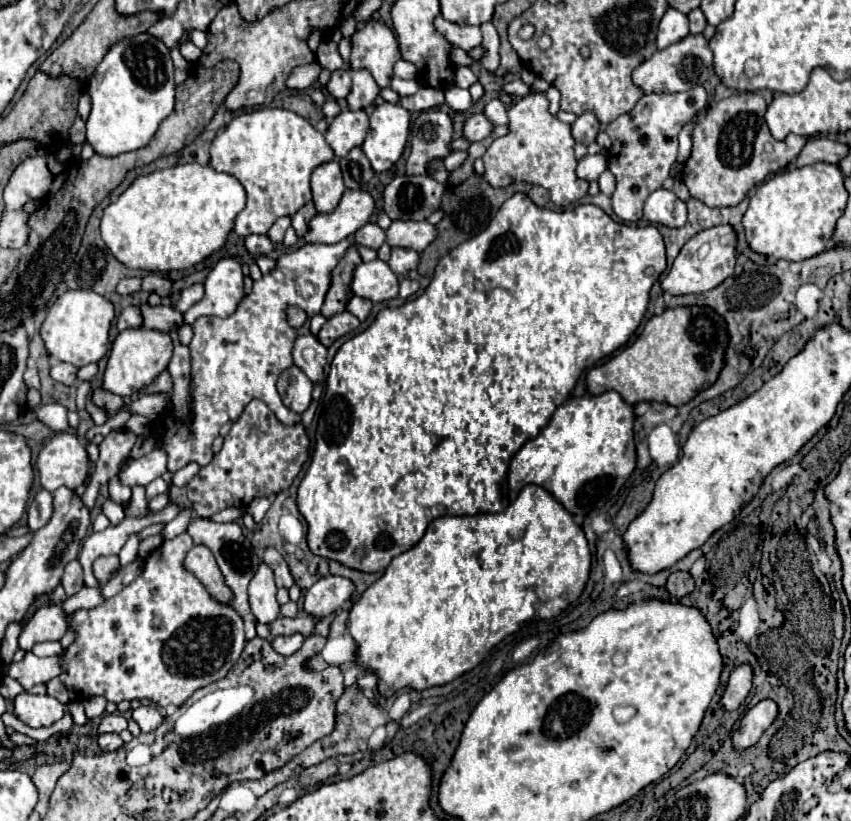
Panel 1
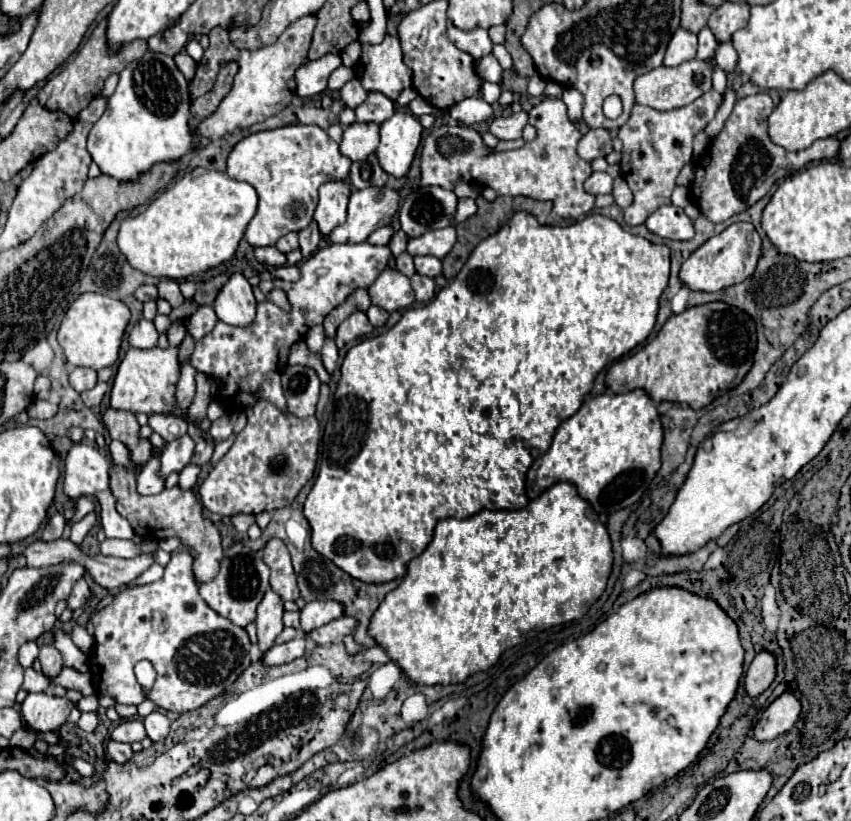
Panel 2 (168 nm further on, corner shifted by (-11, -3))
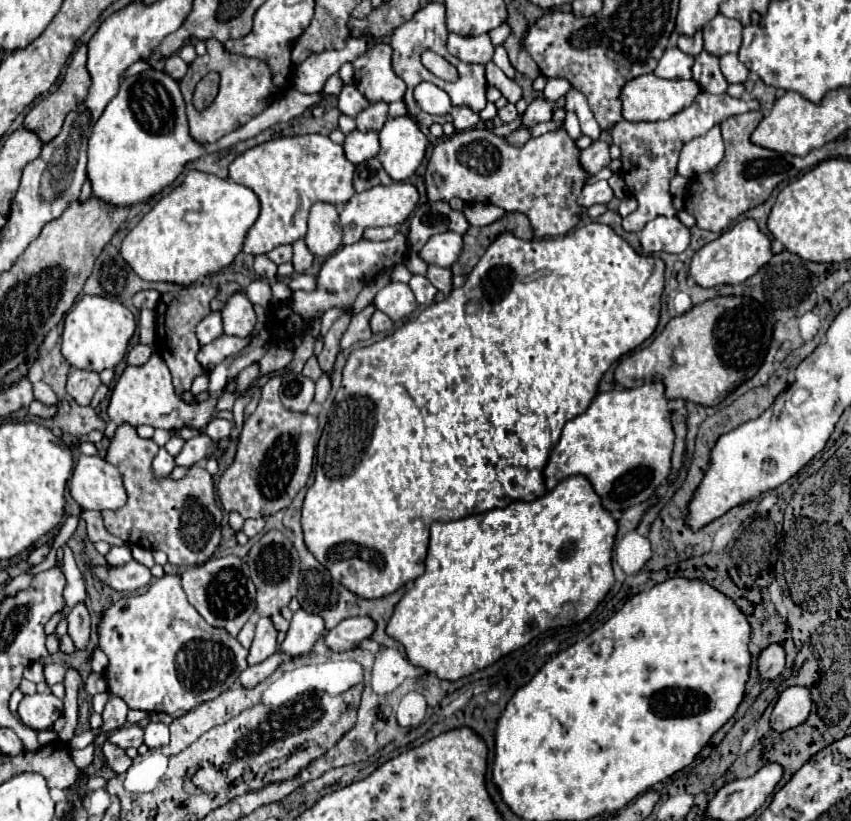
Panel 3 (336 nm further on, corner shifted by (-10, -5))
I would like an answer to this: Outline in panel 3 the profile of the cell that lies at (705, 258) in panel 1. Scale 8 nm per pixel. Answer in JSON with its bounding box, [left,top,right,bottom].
[689,219,771,287]

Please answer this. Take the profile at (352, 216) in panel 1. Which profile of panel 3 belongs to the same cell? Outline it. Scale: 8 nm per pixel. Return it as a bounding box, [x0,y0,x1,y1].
[341,183,419,245]

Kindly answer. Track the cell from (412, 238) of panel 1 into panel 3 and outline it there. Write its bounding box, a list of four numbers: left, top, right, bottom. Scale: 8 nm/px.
[419,231,463,267]

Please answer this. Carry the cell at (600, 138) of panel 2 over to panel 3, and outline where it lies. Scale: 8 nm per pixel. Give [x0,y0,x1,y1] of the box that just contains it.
[581,141,611,173]

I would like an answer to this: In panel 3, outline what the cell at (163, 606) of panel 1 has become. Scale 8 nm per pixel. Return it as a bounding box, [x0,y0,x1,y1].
[99,575,247,715]

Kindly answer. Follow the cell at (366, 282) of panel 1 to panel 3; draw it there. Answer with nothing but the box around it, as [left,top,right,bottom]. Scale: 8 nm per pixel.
[373,283,417,321]

